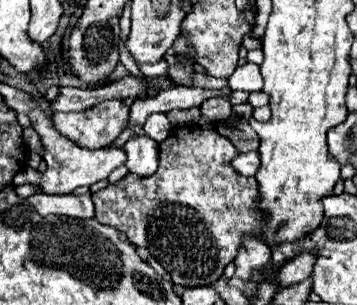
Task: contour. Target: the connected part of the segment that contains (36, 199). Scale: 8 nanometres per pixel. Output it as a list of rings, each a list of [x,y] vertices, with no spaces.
[[[90,192],[76,196],[76,194],[64,194],[64,196],[48,196],[48,194],[32,194],[28,202],[36,208],[40,216],[58,214],[58,216],[72,216],[72,218],[92,218],[94,216],[94,204],[90,200]]]

